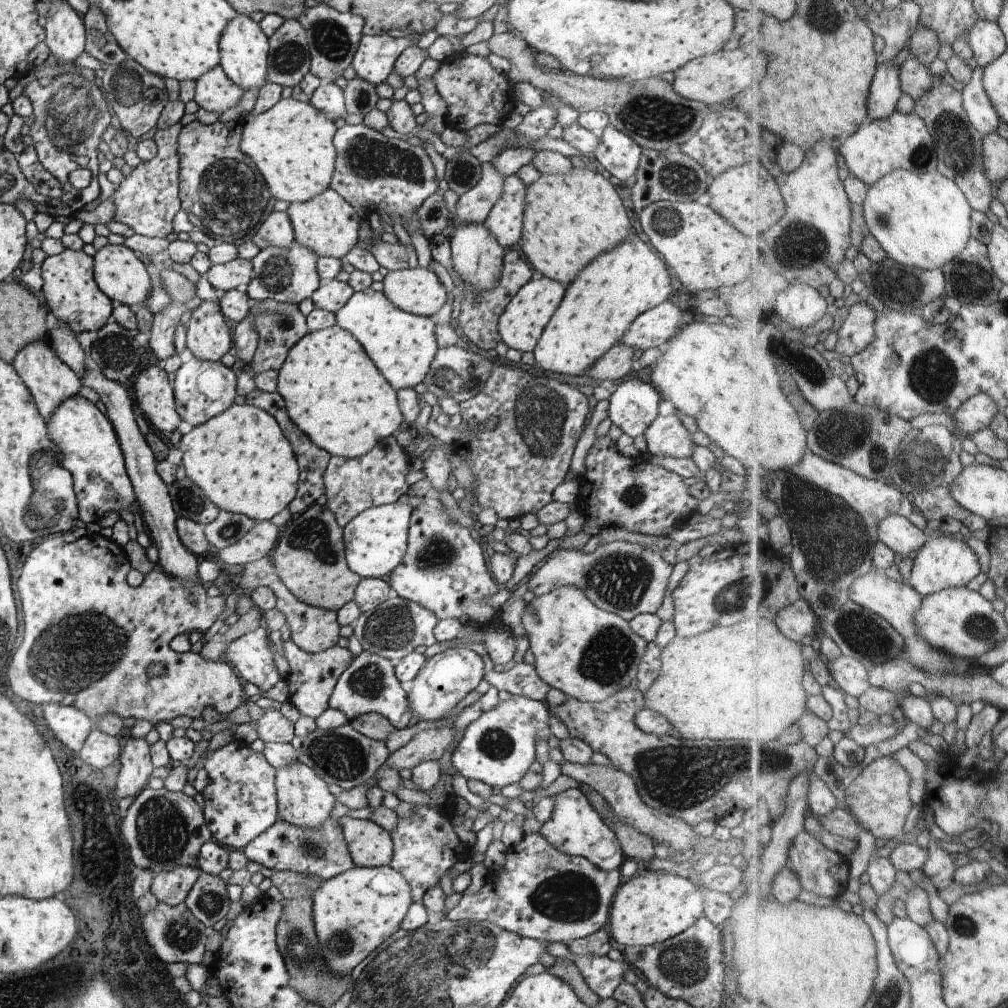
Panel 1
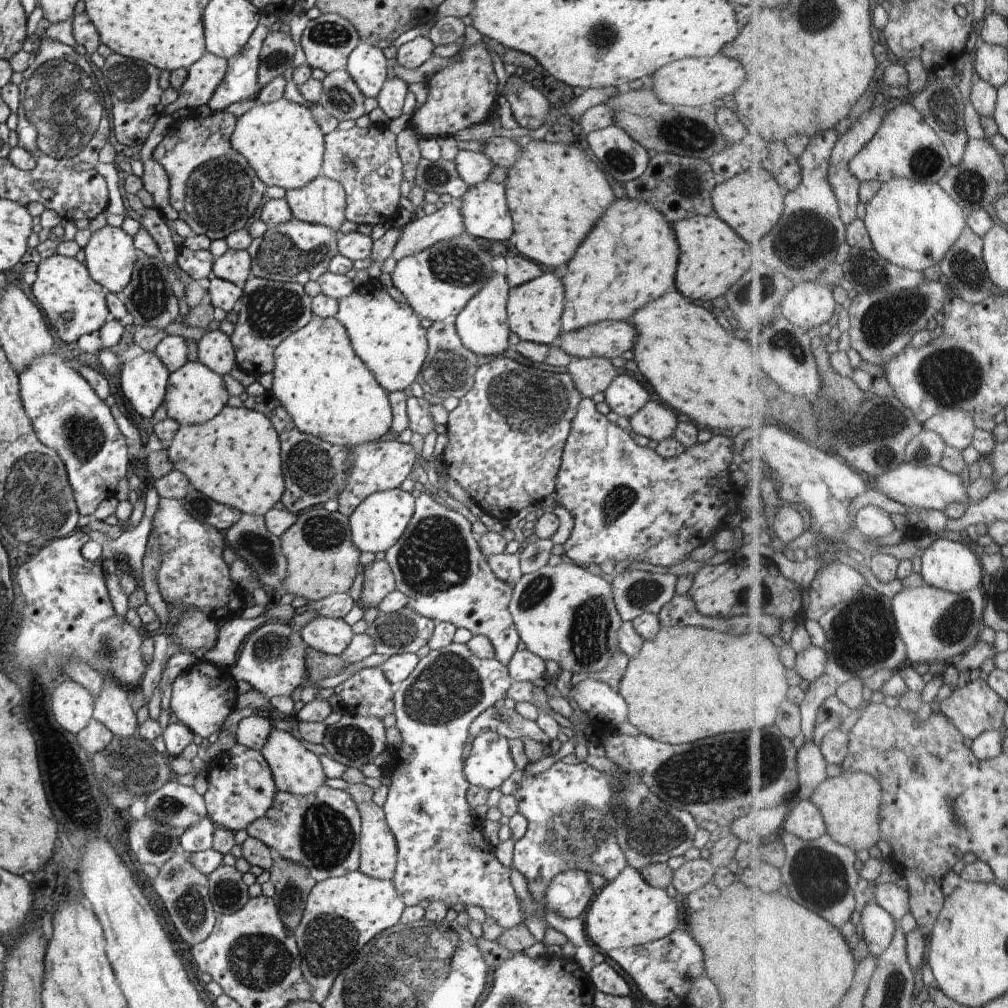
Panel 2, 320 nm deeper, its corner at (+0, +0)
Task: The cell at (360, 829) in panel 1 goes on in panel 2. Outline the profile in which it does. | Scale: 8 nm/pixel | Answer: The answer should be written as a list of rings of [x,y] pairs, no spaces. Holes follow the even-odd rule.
[[[371,801],[358,805],[358,811],[361,817],[359,870],[371,878],[392,881],[397,846],[384,810]]]

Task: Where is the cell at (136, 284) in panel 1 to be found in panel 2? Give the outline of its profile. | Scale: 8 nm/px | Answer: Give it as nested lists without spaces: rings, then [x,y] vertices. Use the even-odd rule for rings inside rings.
[[[104,226],[101,230],[92,233],[88,244],[84,248],[86,255],[86,269],[90,278],[100,284],[109,293],[119,294],[128,286],[134,272],[138,250],[134,247],[133,238],[128,236],[122,228]]]

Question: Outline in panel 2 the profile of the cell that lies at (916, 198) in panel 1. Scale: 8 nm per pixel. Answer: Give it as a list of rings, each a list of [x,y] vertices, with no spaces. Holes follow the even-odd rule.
[[[899,177],[886,183],[870,202],[865,220],[874,240],[874,249],[880,252],[882,258],[909,270],[924,271],[942,262],[951,252],[952,246],[956,246],[970,226],[969,215],[966,208],[956,202],[954,196],[940,183],[915,182],[907,177]]]

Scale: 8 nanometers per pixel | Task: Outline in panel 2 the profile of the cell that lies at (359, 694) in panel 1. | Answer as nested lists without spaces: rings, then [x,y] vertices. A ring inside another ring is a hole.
[[[379,667],[364,668],[342,684],[334,688],[336,695],[342,698],[343,710],[346,713],[362,714],[362,716],[376,716],[376,718],[386,718],[393,714],[394,710],[394,689],[393,686],[384,676],[384,672]]]

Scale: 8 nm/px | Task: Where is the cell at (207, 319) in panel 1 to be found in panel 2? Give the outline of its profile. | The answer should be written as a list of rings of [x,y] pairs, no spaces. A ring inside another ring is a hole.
[[[220,329],[205,332],[198,342],[198,360],[222,377],[231,374],[232,368],[237,365],[231,336]]]

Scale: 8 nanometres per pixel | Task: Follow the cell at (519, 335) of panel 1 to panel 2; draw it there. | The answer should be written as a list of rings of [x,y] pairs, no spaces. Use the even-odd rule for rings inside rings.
[[[544,272],[538,278],[522,284],[522,286],[510,287],[507,304],[509,330],[524,341],[546,346],[555,344],[561,335],[564,296],[562,277],[554,272]]]

